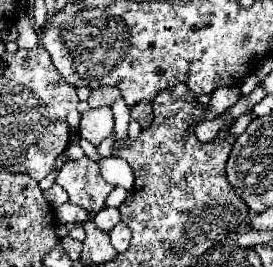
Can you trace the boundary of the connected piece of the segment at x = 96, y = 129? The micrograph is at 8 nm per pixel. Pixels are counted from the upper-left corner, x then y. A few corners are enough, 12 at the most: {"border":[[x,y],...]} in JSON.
{"border":[[109,106],[81,116],[79,136],[99,146],[113,130]]}

